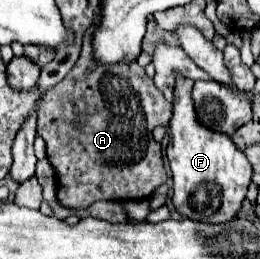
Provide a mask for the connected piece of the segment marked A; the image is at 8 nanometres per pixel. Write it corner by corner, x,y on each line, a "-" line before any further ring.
98,20
82,36
78,62
64,80
46,90
44,100
38,104
38,136
46,140
46,156
58,178
58,202
66,208
88,208
96,200
142,200
166,182
160,144
152,138
152,130
156,126
168,126
172,104
156,90
152,78
146,76
138,62
102,64
94,60
92,38
96,28

